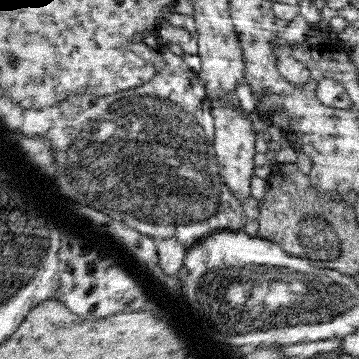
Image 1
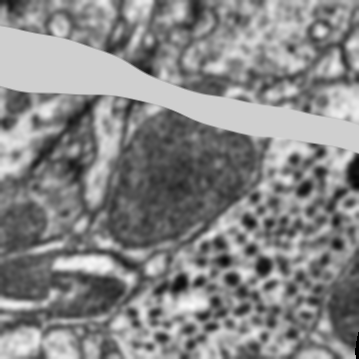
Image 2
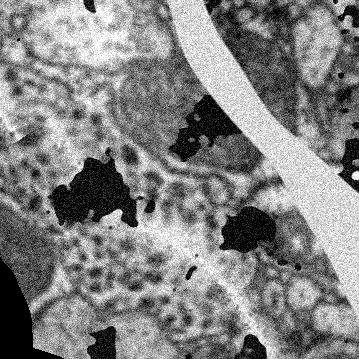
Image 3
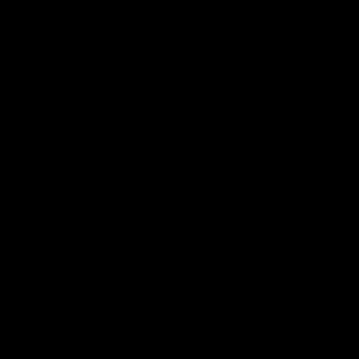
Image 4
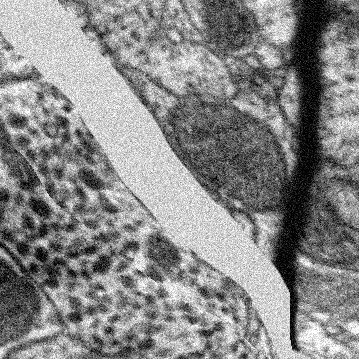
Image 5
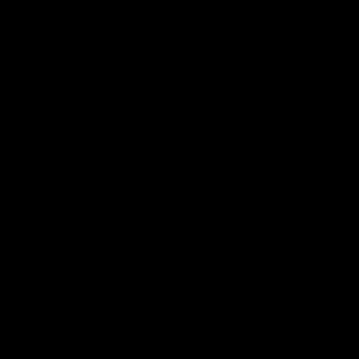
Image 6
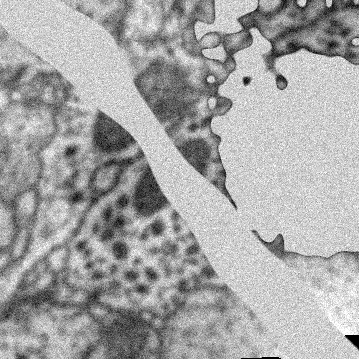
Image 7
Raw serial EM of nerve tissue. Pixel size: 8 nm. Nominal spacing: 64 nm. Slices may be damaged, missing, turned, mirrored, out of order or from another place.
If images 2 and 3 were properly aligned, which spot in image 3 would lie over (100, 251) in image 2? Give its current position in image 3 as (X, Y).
(270, 177)

